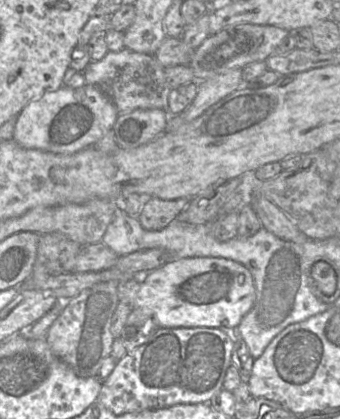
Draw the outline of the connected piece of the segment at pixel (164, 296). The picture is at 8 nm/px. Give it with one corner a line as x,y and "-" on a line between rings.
223,257
172,258
142,275
133,307
150,309
159,327
214,327
224,330
239,325
256,300
251,271

